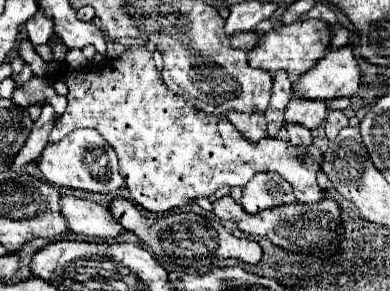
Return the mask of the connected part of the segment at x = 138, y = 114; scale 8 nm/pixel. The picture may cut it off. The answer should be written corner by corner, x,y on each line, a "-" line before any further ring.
131,46
123,56
107,60
97,68
65,68
57,70
59,78
63,78
69,86
67,108
63,116
57,118
57,124
49,136
49,142
59,142
75,128
97,128
101,136
113,144
119,158
119,172
125,180
125,186
131,192
131,198
151,212
167,212
189,204
197,198
209,198
221,186
245,186
259,172
277,172
281,174
293,188
295,198
303,204
313,204
323,200
323,188
317,182
317,174
321,172
323,152
319,146
291,146
279,138
263,138
259,144
249,144
241,132
225,118
205,116
195,110
185,98
173,96
163,84
159,70
153,62
153,54
141,46

